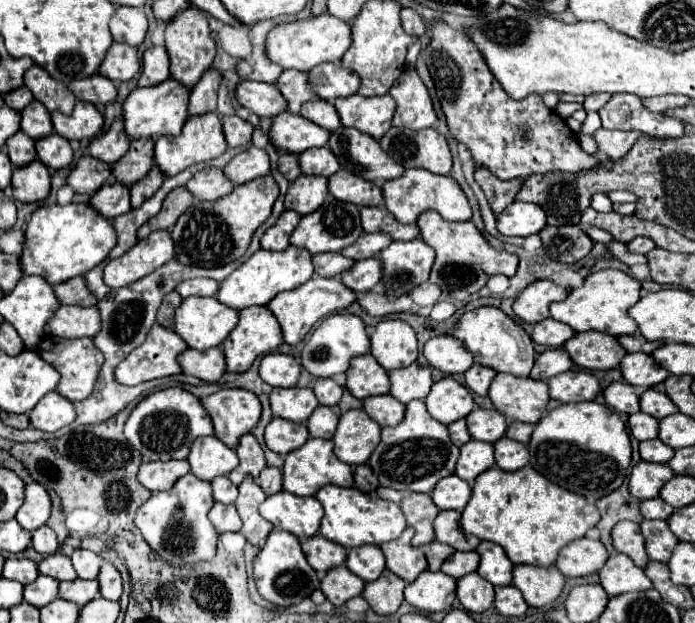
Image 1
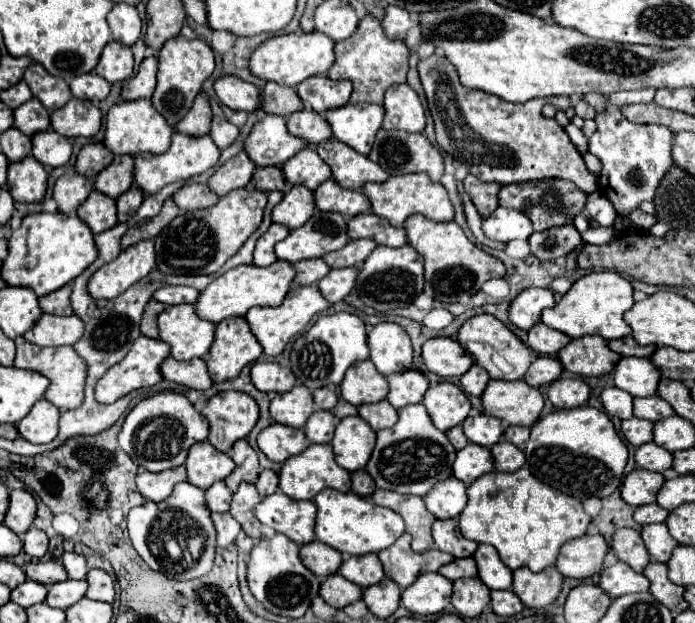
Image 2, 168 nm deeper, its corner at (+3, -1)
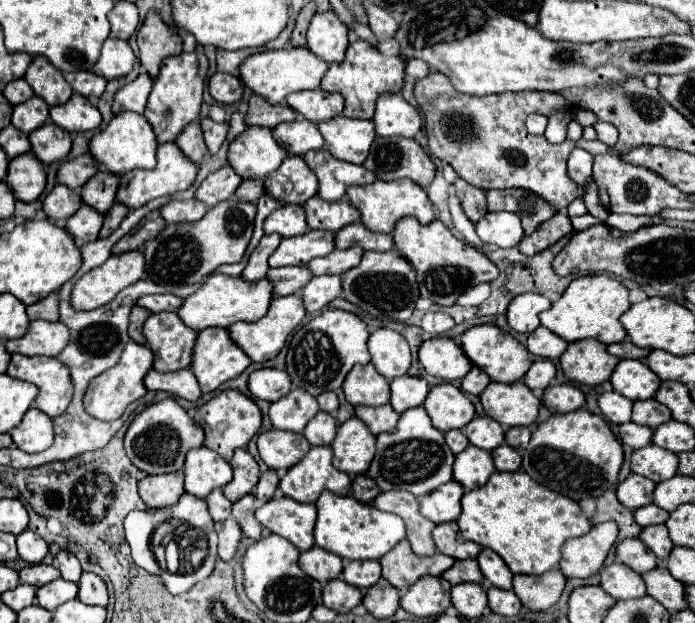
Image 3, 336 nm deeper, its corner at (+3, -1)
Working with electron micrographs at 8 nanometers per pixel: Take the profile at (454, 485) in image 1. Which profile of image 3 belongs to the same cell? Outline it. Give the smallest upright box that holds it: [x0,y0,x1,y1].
[419,480,465,524]

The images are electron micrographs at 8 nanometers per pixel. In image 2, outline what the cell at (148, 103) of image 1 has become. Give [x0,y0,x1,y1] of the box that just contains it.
[105,98,173,154]

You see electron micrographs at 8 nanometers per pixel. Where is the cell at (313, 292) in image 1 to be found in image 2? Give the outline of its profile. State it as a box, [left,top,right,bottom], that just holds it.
[245,284,331,356]

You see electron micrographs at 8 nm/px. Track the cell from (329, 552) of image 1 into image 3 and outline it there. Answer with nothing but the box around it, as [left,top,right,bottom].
[299,546,343,584]

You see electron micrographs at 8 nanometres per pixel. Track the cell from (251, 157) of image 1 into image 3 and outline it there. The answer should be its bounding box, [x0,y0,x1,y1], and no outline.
[195,166,241,208]

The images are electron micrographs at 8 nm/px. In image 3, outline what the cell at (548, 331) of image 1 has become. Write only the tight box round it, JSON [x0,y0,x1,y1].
[527,326,567,360]

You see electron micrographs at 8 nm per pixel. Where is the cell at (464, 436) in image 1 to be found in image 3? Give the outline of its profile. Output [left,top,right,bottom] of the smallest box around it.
[445,430,469,454]

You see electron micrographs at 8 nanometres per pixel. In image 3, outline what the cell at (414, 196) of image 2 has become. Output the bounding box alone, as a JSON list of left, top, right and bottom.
[347,180,435,234]

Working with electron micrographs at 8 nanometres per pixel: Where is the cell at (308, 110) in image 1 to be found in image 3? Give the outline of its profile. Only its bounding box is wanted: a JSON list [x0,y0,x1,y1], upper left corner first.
[273,118,321,156]

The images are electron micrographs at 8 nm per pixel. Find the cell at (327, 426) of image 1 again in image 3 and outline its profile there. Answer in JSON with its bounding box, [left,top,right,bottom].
[303,412,335,446]

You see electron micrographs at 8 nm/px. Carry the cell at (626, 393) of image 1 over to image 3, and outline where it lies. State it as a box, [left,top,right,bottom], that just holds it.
[599,392,633,424]

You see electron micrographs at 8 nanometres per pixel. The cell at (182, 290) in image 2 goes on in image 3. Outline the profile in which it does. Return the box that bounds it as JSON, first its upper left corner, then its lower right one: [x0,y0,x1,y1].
[137,294,183,314]

